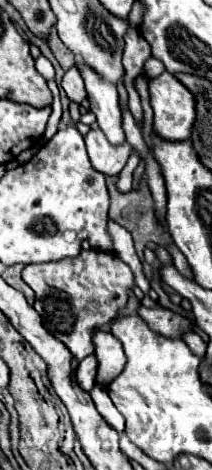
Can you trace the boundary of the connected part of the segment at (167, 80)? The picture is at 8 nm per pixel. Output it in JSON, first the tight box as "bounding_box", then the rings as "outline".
{"bounding_box":[149,72,195,142],"outline":[[[163,72],[157,78],[149,78],[149,100],[153,108],[153,130],[157,136],[163,140],[173,140],[173,142],[183,142],[189,138],[189,130],[195,122],[195,98],[191,92],[181,86],[181,82],[169,74]]]}

